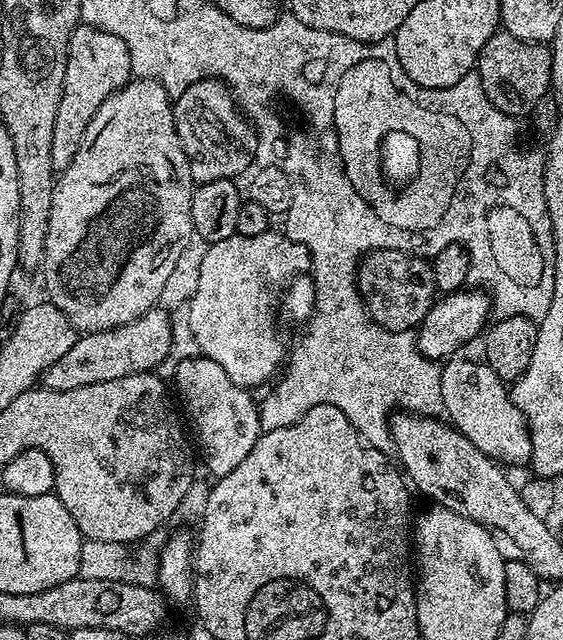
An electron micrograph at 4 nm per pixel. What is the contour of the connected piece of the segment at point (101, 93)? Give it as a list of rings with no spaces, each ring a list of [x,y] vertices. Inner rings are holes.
[[[78,25],[73,30],[69,36],[63,97],[59,101],[59,113],[55,113],[55,133],[51,136],[51,165],[54,172],[60,173],[69,168],[75,153],[79,153],[83,133],[87,133],[87,125],[91,125],[91,117],[95,117],[99,105],[130,82],[132,75],[127,45],[123,45],[115,33],[86,25]]]

